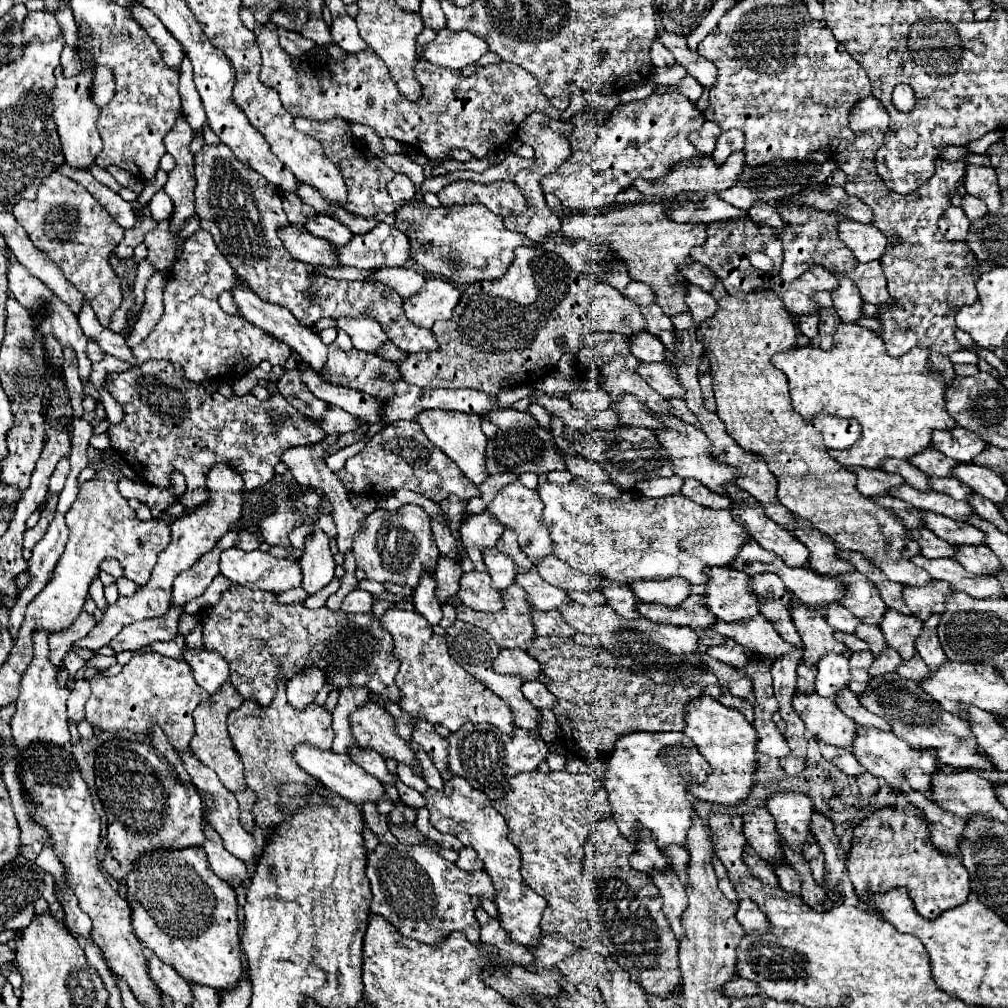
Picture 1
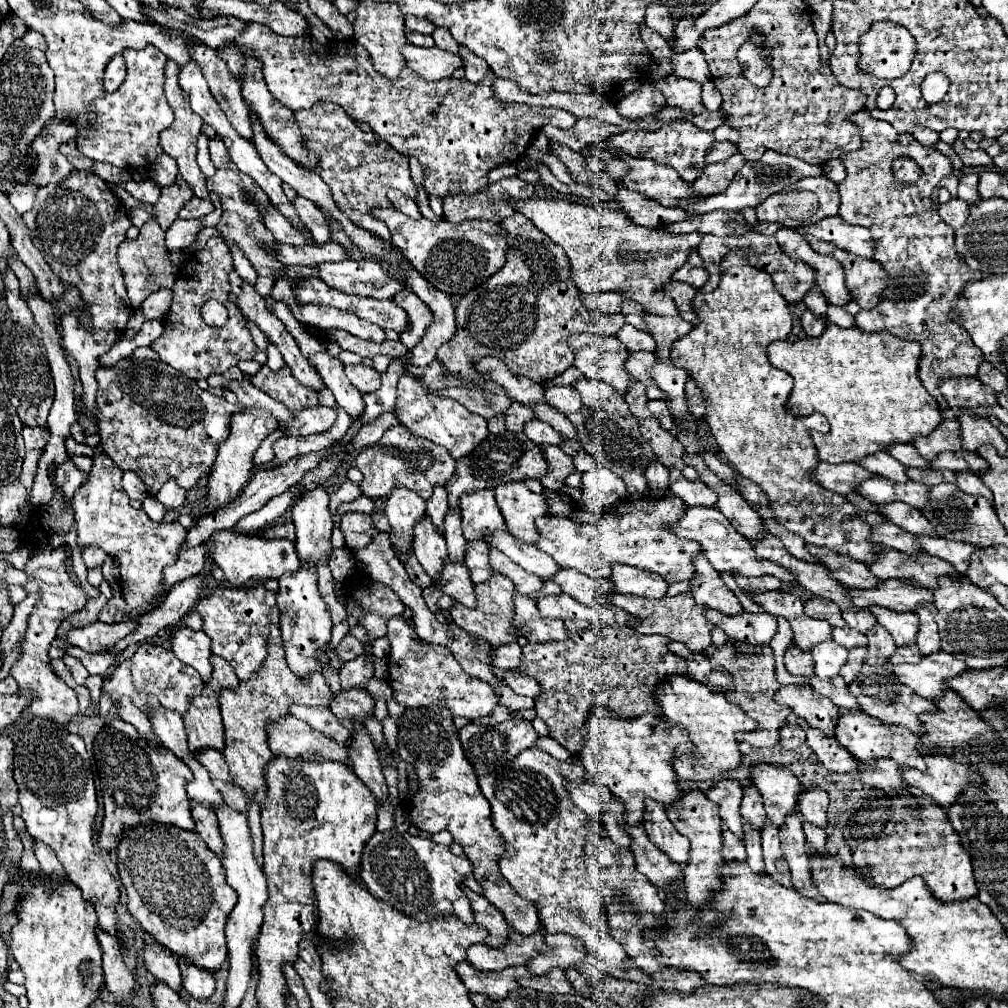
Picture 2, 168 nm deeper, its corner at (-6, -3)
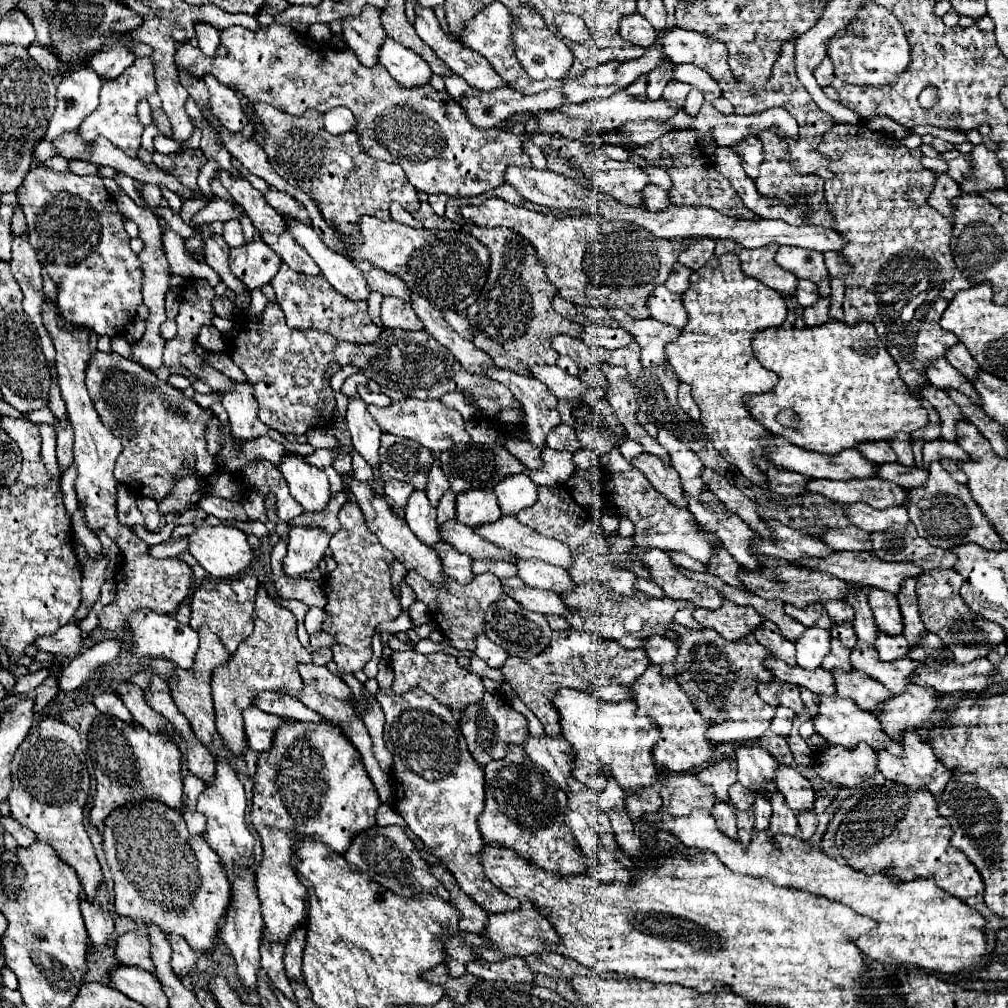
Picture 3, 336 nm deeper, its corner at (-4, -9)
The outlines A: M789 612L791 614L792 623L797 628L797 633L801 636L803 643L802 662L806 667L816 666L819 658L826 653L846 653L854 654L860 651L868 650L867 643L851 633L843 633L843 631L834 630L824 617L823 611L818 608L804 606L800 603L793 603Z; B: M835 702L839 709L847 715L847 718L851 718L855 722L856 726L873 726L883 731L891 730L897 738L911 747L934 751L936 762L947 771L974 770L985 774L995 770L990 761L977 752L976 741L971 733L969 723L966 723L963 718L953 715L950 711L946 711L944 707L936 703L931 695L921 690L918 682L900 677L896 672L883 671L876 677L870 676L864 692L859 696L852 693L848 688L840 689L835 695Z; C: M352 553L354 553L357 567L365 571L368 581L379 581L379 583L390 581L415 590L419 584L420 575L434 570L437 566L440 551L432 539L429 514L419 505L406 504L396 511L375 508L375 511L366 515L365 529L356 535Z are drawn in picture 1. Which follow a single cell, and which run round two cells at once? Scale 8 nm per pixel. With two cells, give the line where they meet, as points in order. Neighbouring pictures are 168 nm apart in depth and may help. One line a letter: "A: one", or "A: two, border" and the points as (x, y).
A: two, border (834, 630), (833, 635), (849, 653)
B: two, border (858, 696), (858, 701), (868, 710), (883, 718), (890, 729)
C: one

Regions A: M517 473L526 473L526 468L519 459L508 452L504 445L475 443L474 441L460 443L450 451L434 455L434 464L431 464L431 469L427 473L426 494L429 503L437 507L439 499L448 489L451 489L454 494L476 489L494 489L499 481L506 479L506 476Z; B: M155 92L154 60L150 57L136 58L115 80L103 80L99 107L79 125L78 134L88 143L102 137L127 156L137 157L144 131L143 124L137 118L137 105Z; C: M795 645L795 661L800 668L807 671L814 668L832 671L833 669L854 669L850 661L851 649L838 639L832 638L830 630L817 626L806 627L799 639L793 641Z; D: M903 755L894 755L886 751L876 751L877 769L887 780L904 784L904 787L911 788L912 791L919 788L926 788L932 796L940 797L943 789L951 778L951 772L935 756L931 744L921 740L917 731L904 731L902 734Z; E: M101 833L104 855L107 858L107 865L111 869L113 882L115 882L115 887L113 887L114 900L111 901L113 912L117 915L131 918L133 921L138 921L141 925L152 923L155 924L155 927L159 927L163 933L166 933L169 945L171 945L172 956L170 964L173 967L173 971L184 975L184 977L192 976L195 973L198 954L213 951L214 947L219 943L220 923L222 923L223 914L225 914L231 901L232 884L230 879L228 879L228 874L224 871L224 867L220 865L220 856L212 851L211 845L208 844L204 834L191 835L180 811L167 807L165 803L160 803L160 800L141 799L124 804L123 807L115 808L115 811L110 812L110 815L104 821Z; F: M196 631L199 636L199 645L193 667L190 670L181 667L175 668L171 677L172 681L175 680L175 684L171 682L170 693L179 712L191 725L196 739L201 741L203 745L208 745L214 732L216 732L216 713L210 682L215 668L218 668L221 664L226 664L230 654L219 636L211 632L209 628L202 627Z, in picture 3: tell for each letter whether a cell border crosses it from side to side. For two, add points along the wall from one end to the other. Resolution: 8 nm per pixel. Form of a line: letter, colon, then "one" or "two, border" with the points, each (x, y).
A: two, border (438, 455), (439, 466), (450, 488)
B: one
C: two, border (832, 638), (829, 650), (821, 660), (821, 666)
D: one
E: two, border (167, 935), (172, 932), (180, 935), (197, 954)
F: one

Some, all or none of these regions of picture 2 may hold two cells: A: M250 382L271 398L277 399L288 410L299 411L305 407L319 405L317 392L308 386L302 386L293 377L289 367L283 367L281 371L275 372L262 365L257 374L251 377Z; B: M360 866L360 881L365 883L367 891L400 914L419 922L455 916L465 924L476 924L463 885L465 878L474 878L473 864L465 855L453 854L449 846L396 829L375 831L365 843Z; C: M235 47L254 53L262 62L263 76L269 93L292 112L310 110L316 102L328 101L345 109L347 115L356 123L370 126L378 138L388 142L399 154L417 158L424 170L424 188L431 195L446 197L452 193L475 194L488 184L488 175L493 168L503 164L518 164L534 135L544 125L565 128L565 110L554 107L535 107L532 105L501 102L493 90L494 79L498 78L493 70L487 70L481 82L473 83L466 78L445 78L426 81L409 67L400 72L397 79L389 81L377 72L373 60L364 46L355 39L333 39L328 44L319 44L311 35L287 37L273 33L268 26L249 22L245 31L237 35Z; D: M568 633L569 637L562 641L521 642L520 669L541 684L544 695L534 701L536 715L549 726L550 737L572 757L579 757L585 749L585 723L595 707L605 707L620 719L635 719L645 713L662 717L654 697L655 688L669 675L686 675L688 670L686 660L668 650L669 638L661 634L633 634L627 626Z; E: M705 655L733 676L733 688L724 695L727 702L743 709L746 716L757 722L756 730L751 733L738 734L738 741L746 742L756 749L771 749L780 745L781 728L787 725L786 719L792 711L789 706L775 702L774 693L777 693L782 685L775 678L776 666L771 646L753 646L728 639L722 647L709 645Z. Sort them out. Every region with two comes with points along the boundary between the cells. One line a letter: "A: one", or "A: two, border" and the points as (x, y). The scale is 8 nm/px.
A: one
B: one
C: one
D: one
E: one

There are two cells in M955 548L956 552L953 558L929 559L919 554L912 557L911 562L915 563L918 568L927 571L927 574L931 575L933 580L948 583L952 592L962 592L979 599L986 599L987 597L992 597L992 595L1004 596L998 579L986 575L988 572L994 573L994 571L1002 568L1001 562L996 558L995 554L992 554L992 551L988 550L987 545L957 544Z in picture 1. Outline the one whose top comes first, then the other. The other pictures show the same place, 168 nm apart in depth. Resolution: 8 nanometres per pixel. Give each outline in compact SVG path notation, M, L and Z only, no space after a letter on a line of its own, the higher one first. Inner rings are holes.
M957 544L955 548L955 556L952 559L956 559L956 563L971 574L994 573L1002 568L1001 562L988 550L987 545Z
M915 555L911 559L918 568L927 571L933 580L948 583L952 592L962 592L971 597L986 599L992 595L1004 596L997 578L986 574L971 574L952 558L929 559L923 555Z

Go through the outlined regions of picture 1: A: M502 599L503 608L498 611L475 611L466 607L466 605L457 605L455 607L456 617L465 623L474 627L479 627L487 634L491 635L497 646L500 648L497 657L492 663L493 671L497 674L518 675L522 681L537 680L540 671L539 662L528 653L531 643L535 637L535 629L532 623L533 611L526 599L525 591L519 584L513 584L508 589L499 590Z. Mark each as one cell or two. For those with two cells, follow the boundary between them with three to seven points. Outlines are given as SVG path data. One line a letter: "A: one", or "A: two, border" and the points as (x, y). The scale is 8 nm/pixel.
A: two, border (500, 649), (518, 646), (527, 650)

